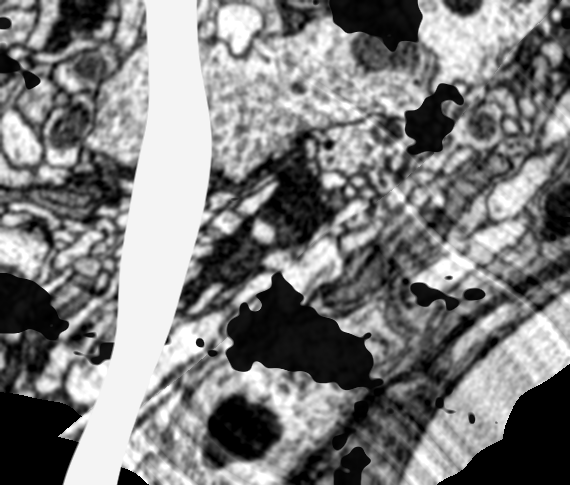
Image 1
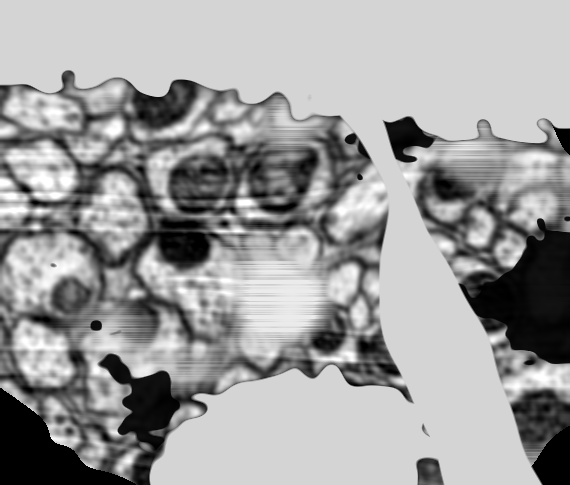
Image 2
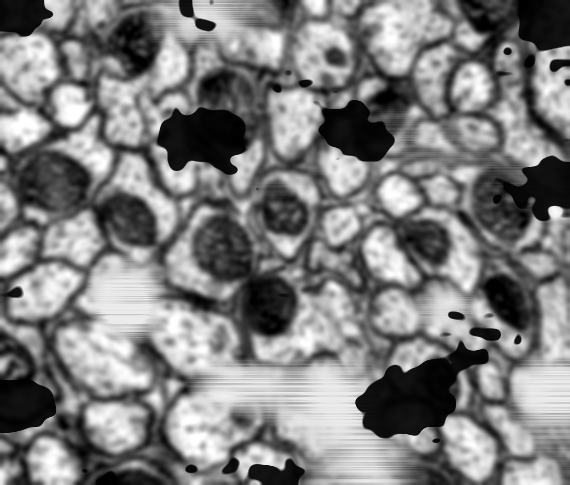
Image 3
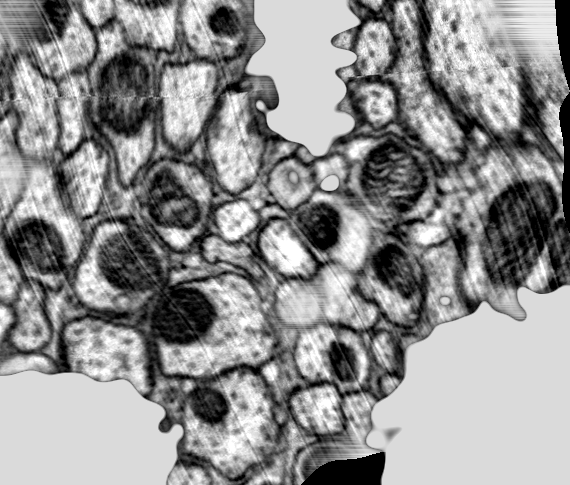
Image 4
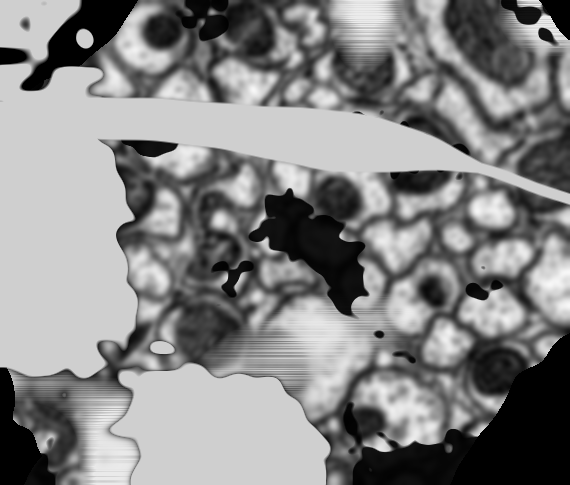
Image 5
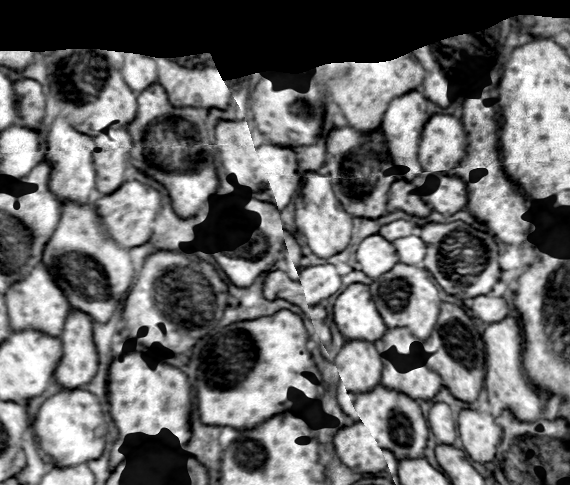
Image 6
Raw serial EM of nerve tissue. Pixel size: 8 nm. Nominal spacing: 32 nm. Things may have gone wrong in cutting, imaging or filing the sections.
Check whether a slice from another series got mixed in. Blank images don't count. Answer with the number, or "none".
1

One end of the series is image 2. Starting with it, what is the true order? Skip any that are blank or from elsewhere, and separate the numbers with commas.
2, 5, 4, 6, 3

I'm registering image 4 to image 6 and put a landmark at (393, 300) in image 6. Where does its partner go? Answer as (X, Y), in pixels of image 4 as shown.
(319, 233)

